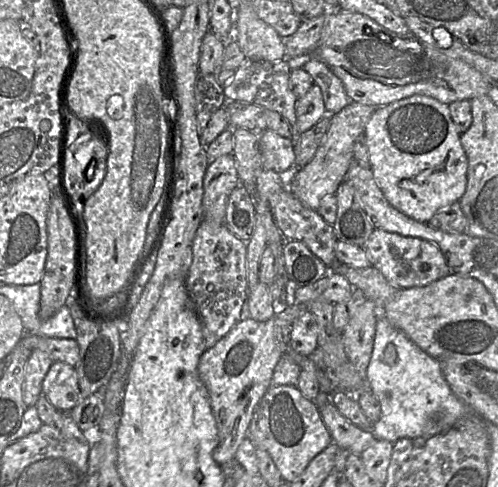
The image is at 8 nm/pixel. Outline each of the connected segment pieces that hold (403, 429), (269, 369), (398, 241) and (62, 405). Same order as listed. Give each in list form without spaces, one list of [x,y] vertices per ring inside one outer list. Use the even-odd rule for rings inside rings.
[[[379,315],[376,321],[373,349],[366,371],[366,384],[381,404],[381,417],[372,424],[371,431],[376,438],[392,443],[401,438],[424,437],[424,427],[428,420],[437,420],[437,424],[443,424],[447,431],[455,427],[461,419],[475,414],[452,392],[443,376],[440,361],[420,349],[382,315]]]
[[[294,303],[265,322],[252,318],[240,320],[200,357],[198,374],[208,391],[218,430],[218,443],[212,455],[219,465],[234,459],[240,444],[248,437],[255,407],[272,385],[276,364],[283,354],[288,354],[293,324],[306,311],[305,305]]]
[[[374,229],[363,248],[367,252],[371,266],[395,288],[426,286],[451,273],[443,253],[435,245],[419,238]]]
[[[54,362],[42,382],[42,393],[57,410],[70,412],[82,399],[75,368]]]

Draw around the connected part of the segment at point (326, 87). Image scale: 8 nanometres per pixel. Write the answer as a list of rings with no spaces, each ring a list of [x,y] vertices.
[[[311,55],[303,69],[312,77],[314,84],[320,88],[326,114],[332,117],[351,102],[342,81],[320,58]]]

